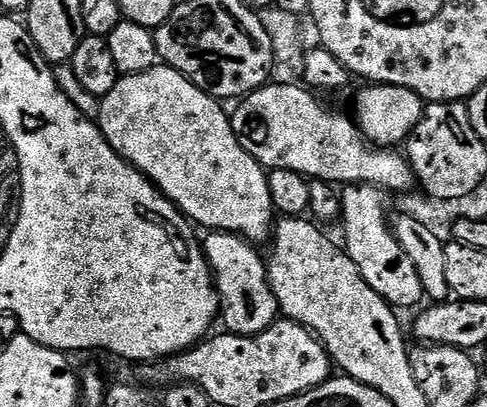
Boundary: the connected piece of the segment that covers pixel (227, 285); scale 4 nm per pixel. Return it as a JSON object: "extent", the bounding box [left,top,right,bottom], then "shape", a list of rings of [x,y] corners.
{"extent":[203,231,279,336],"shape":[[[210,231],[206,236],[209,237],[204,237],[203,247],[217,296],[221,300],[224,331],[234,336],[257,336],[266,332],[279,318],[277,299],[269,285],[266,257],[262,253],[260,256],[254,245],[234,232]]]}

